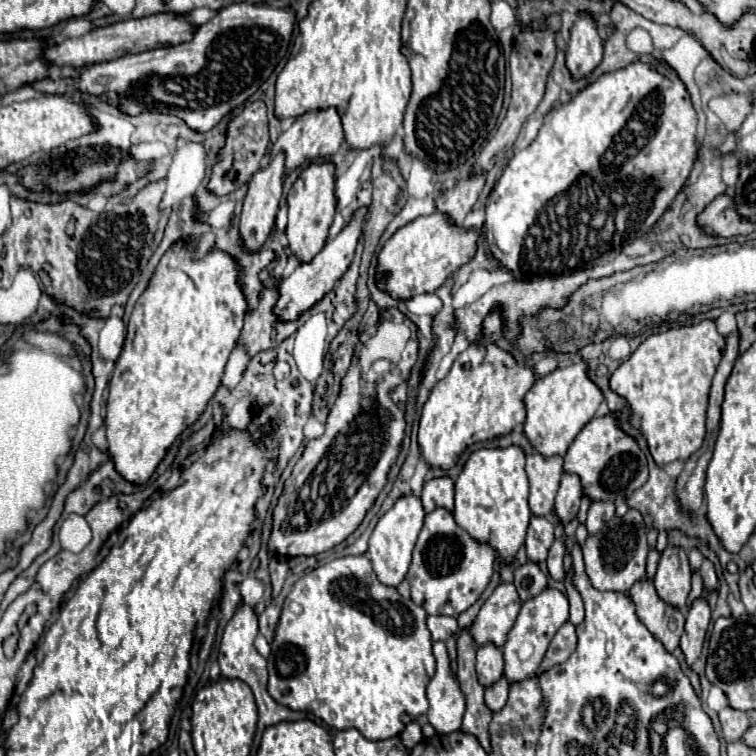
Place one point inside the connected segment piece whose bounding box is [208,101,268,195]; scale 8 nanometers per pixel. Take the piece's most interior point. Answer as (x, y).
(247, 142)

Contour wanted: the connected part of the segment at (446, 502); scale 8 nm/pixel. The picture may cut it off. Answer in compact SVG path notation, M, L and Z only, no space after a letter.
M434 477L422 489L422 503L426 513L436 507L452 509L454 505L454 481L450 477Z

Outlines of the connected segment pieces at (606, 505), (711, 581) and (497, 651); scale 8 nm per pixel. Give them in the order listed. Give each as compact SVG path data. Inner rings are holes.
M592 501L590 509L588 509L588 519L586 519L586 527L588 533L594 535L602 529L602 525L606 521L610 521L614 517L614 501Z
M704 559L702 567L700 567L700 573L702 573L702 579L704 579L704 587L714 591L716 585L718 585L718 577L716 577L716 569L714 569L710 559Z
M484 643L478 647L476 651L476 673L478 673L478 681L484 687L490 687L492 683L496 683L500 679L504 671L504 659L502 659L502 649L492 645L492 643Z

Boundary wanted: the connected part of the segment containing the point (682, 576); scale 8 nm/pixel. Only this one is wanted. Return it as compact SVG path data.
M666 547L662 551L658 571L654 577L660 599L674 607L686 607L690 593L690 563L682 547Z

